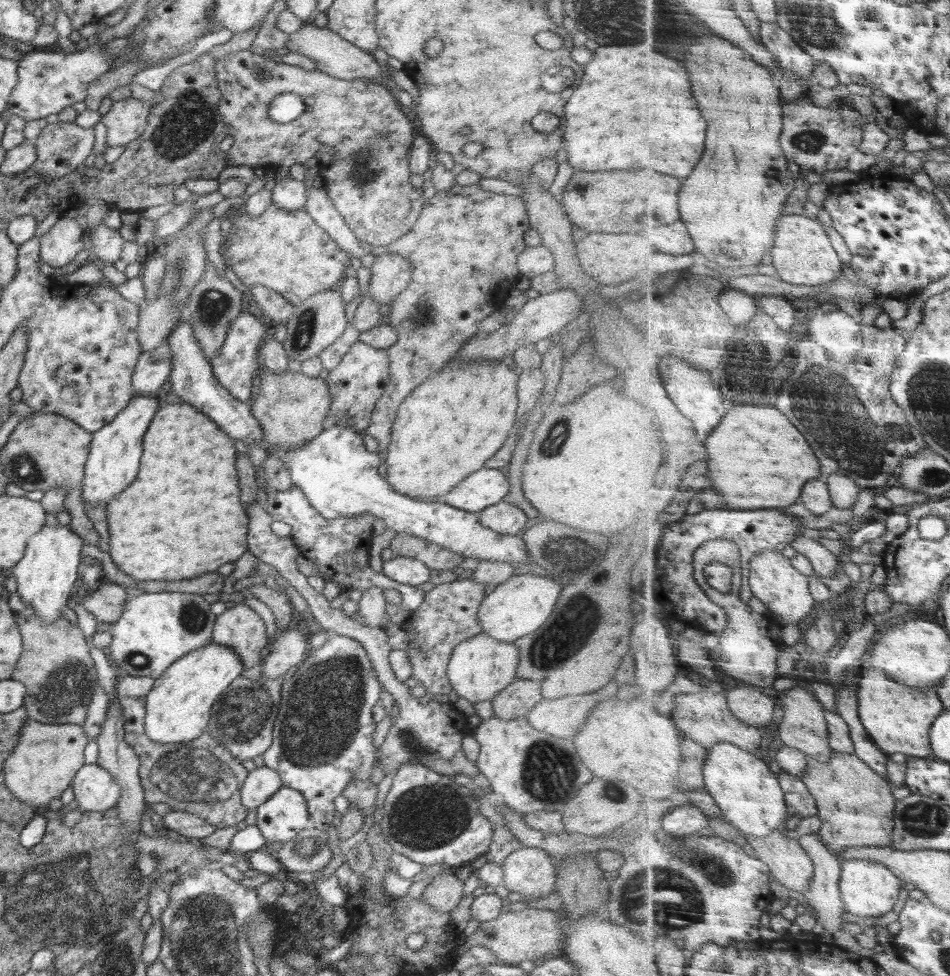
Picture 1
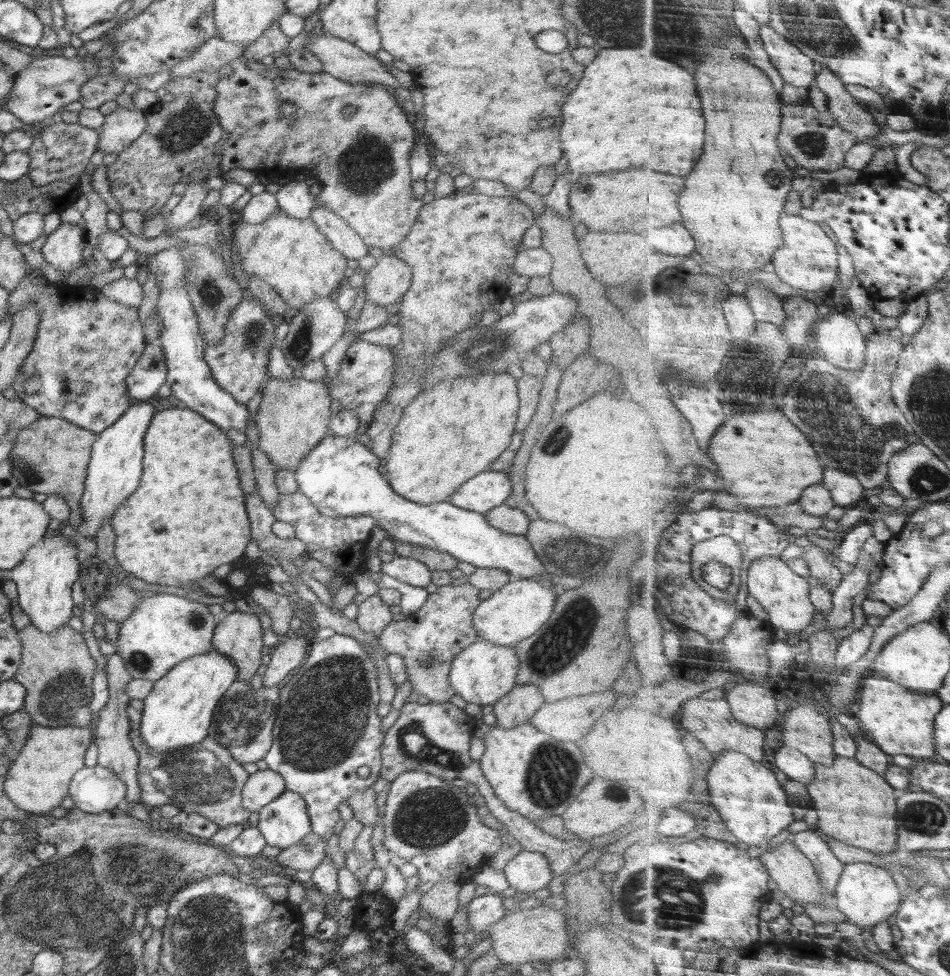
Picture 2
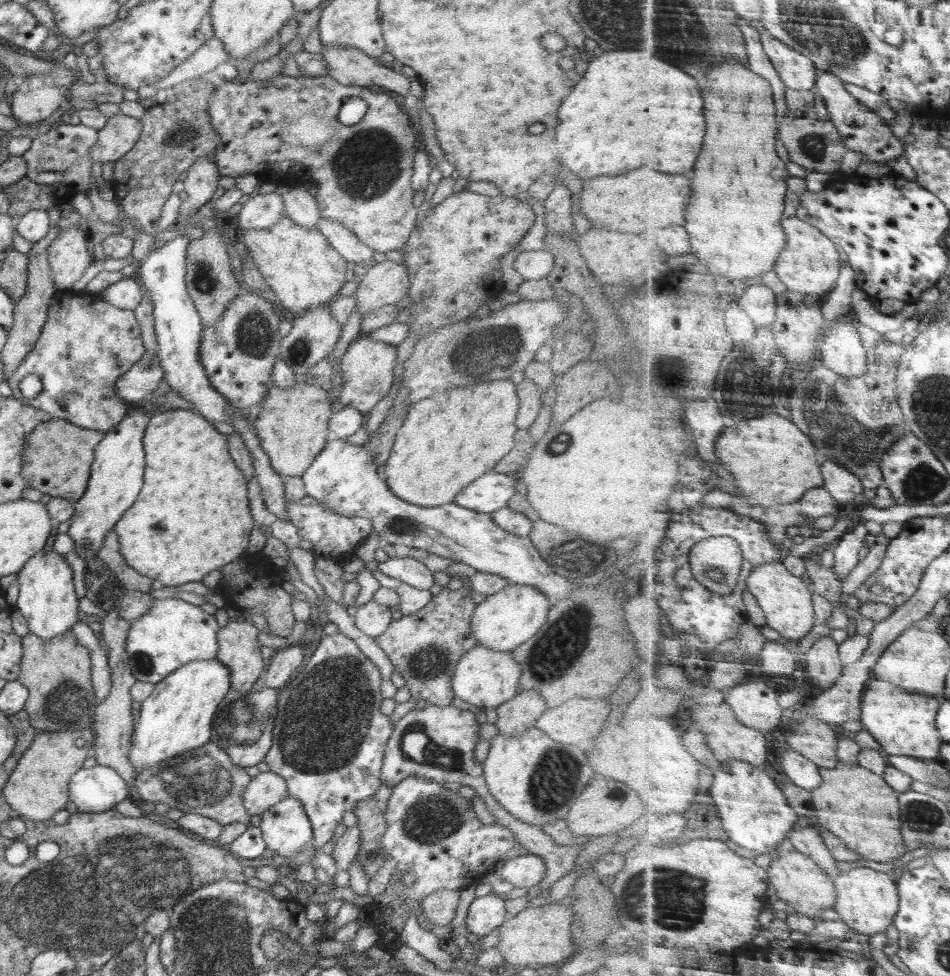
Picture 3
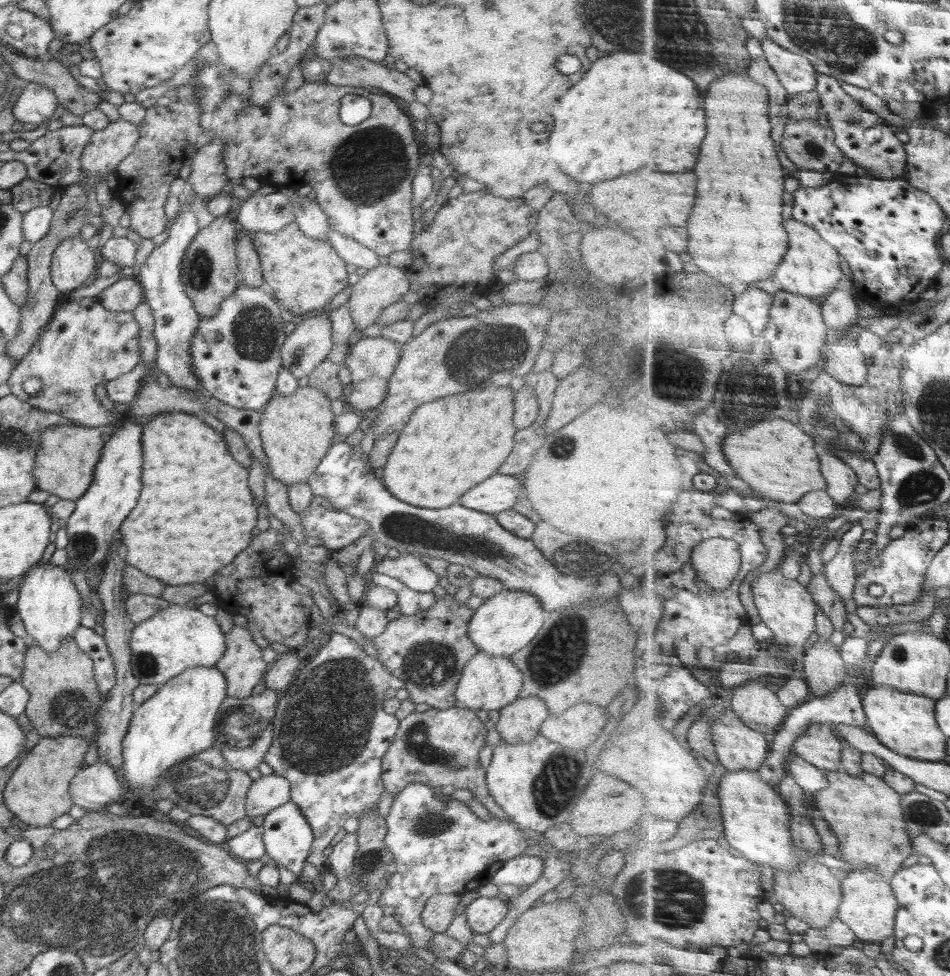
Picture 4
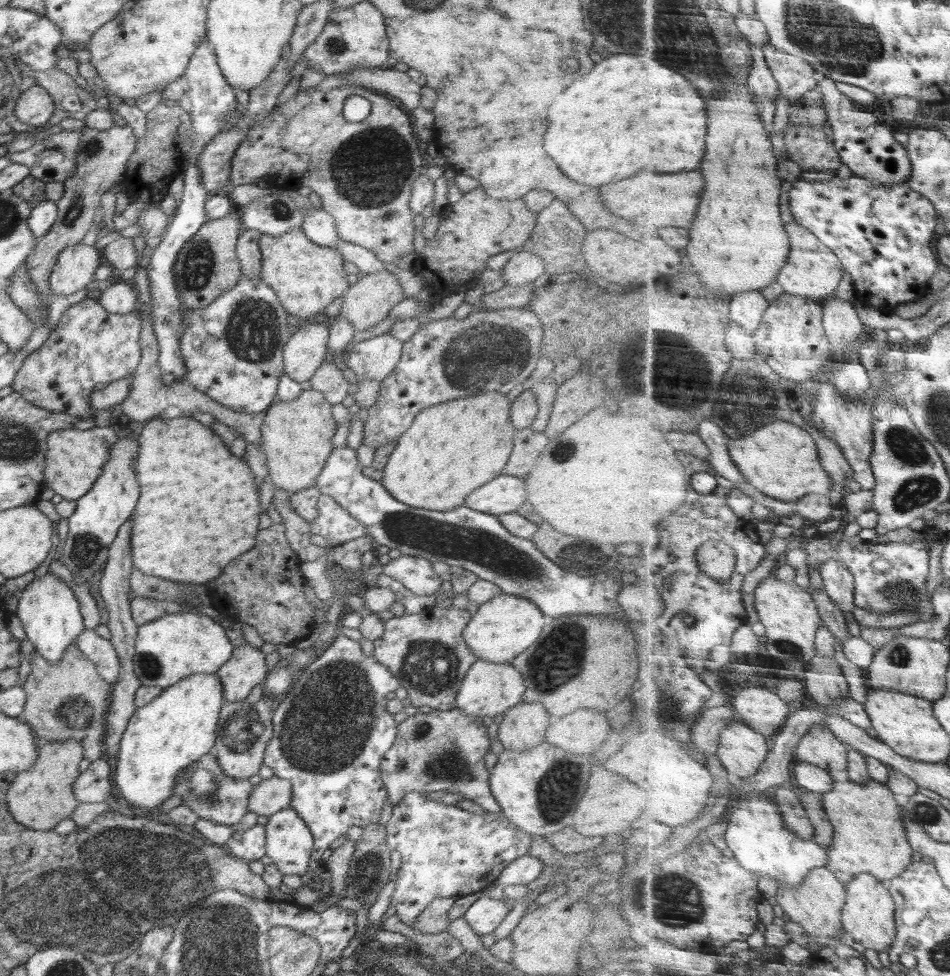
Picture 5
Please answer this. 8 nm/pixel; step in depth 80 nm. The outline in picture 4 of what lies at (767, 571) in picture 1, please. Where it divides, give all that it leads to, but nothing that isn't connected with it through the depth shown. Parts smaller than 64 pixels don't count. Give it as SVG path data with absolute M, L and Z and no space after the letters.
M781 568L760 573L753 582L755 599L761 612L763 622L776 634L780 644L806 646L812 634L817 632L817 614L819 604L809 587L790 578Z

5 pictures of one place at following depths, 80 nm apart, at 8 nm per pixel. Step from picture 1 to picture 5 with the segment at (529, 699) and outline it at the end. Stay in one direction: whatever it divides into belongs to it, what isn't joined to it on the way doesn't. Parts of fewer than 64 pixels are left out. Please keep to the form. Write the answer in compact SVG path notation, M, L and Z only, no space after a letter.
M522 701L503 714L497 738L504 749L526 752L544 742L548 718L548 711L542 708L542 704Z

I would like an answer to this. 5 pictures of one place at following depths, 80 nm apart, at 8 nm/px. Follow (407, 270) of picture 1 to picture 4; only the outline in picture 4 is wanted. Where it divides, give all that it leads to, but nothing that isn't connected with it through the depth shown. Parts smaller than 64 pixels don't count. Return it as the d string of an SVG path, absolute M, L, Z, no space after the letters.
M379 265L353 286L348 306L359 332L375 322L388 306L402 301L410 291L403 267Z

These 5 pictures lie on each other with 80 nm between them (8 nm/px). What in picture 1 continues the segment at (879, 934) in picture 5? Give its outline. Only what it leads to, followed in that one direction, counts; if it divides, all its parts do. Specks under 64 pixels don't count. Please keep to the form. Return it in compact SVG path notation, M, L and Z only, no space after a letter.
M852 859L843 861L841 878L842 900L846 909L857 916L882 916L892 912L902 892L901 878L886 864L870 859Z

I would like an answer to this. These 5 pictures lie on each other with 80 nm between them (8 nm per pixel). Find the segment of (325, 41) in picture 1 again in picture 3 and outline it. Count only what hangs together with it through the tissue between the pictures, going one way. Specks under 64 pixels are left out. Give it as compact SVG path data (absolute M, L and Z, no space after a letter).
M323 46L321 53L329 68L328 75L340 84L384 90L398 99L410 95L409 78L357 48Z

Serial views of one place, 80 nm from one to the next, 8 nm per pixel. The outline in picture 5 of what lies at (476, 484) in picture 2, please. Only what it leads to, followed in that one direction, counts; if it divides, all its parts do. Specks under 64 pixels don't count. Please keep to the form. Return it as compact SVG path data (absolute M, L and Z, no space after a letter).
M504 474L470 492L464 504L497 517L499 514L516 512L526 500L525 482L520 477Z

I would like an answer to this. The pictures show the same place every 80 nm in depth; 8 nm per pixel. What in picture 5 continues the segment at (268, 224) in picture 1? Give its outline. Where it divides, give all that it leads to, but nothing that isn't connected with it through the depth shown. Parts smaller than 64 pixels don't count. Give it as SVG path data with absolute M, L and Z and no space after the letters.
M301 227L280 236L262 233L258 239L261 250L261 278L278 295L278 301L295 322L322 319L324 309L345 296L350 284L344 271L344 258L335 248L312 242Z

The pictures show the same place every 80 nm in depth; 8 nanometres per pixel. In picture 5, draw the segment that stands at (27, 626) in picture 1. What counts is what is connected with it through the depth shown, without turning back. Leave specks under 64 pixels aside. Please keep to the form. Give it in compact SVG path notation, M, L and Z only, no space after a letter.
M76 644L65 650L65 655L57 663L49 663L38 651L31 654L31 672L22 682L27 699L21 718L36 732L42 741L77 740L84 751L85 758L91 763L103 755L103 738L105 735L105 712L111 701L113 684L106 682L99 674L94 663L80 652Z

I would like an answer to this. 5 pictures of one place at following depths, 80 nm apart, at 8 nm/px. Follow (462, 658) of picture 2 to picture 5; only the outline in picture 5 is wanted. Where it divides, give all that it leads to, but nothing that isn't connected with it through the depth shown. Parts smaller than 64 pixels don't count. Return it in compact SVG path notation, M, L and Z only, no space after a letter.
M477 659L469 668L457 692L457 707L467 715L481 717L488 722L494 716L502 715L509 708L521 703L524 691L524 679L511 663L494 664L487 660Z

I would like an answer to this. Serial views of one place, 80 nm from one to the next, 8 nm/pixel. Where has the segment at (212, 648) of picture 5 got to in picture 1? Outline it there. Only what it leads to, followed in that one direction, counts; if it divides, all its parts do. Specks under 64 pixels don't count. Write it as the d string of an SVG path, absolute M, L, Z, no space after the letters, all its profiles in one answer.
M132 592L123 606L122 616L112 623L109 630L112 640L107 655L124 673L130 676L149 676L156 680L175 660L211 642L217 616L210 611L210 605L202 595L197 594Z

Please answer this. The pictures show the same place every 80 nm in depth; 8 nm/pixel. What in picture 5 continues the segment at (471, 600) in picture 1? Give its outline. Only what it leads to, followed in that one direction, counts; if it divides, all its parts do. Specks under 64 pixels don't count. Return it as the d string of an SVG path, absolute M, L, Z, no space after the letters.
M434 606L422 613L412 615L405 613L403 616L396 615L385 621L382 636L373 642L373 657L397 678L402 688L406 688L412 706L430 706L432 709L443 711L457 707L457 692L469 668L478 659L468 648L463 637L464 629L470 619L471 615L467 610L456 610L452 606L449 608Z

